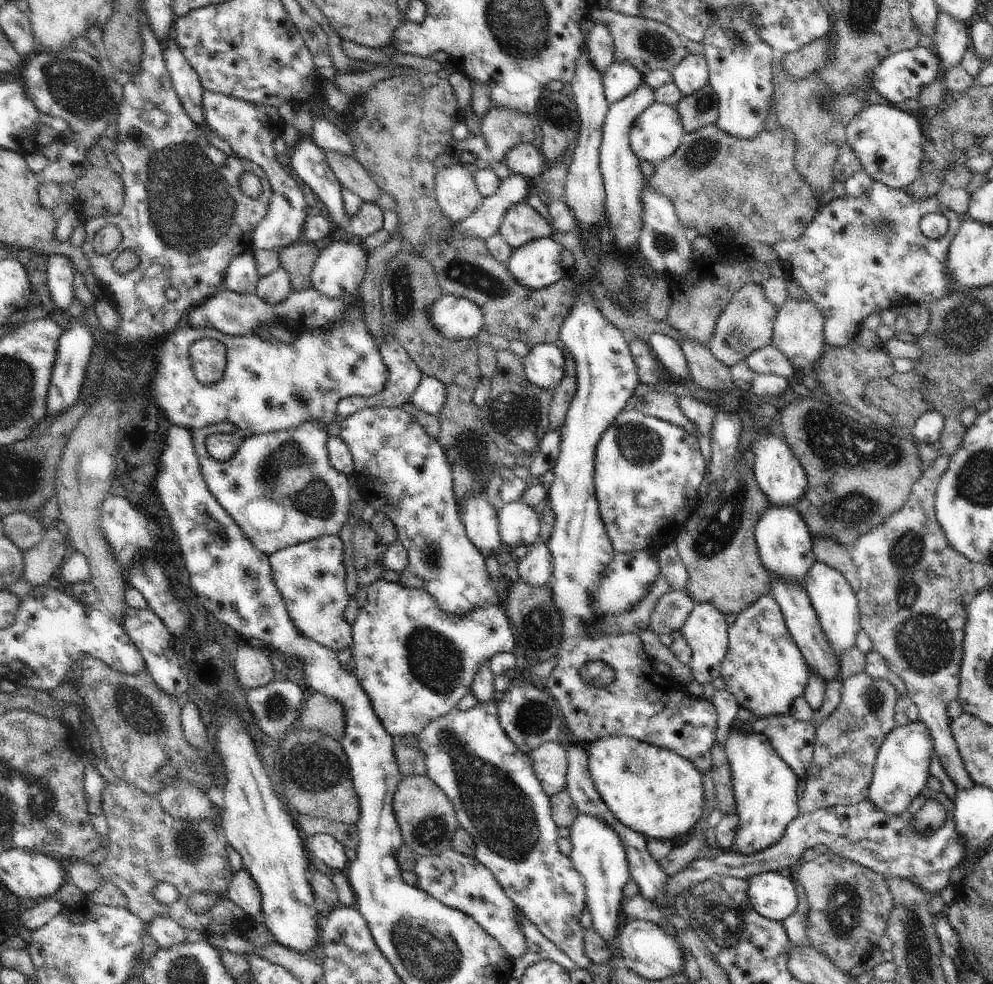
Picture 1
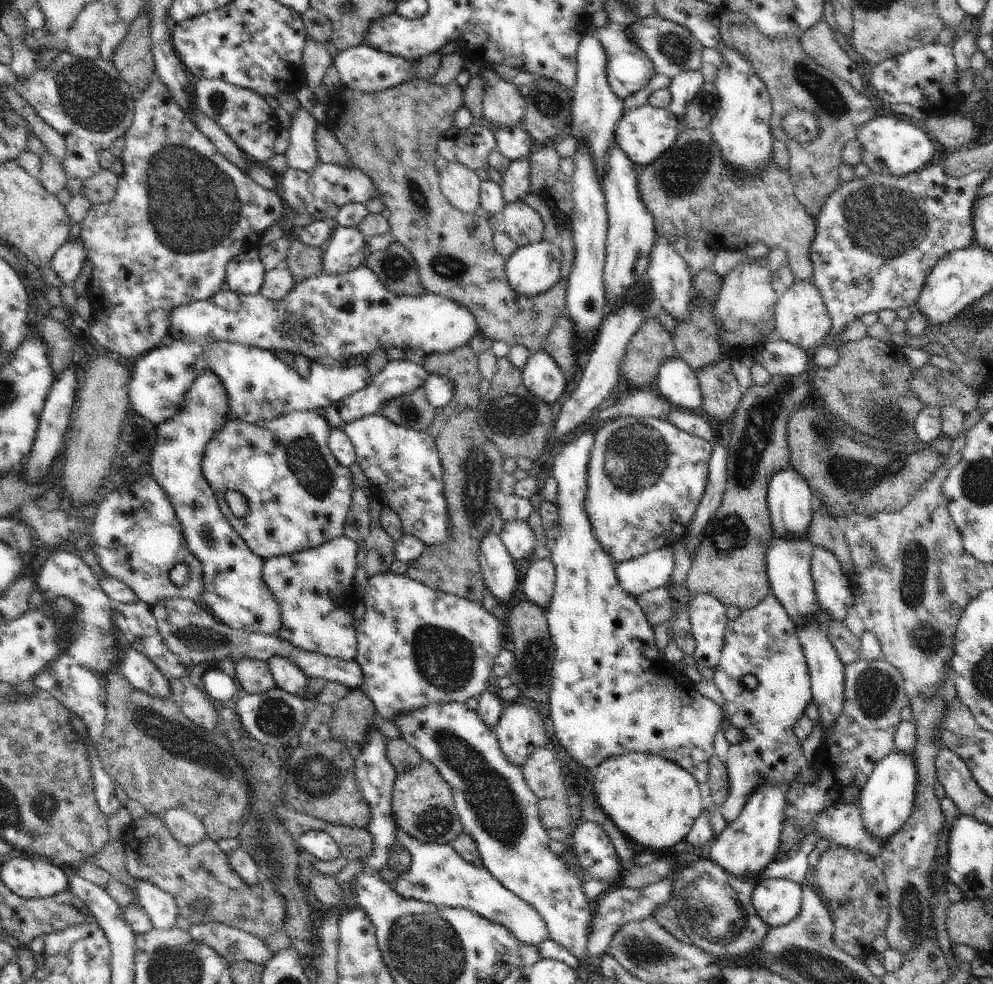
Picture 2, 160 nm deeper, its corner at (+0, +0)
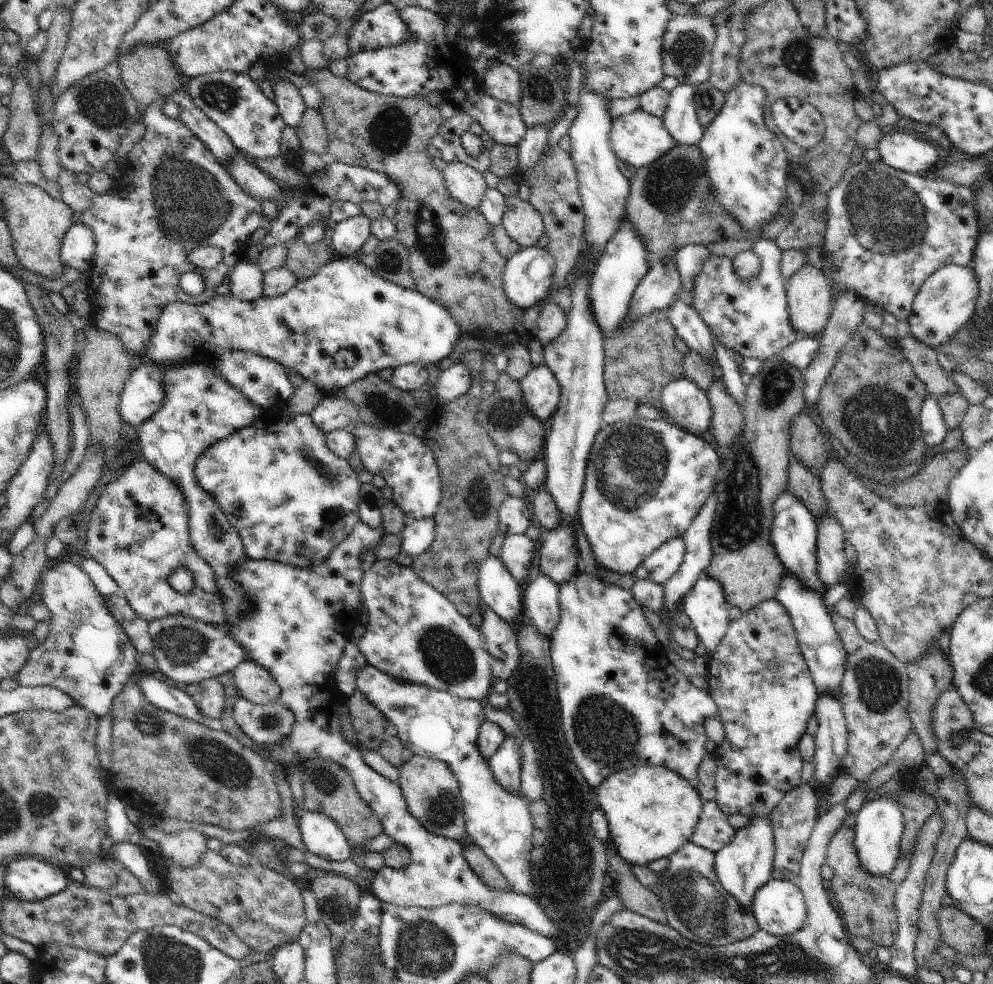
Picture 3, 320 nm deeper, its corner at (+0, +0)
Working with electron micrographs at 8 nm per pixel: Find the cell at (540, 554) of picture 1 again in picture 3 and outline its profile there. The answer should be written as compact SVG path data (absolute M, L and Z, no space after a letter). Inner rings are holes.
M540 574L530 584L524 585L522 591L523 622L536 626L536 632L550 639L560 617L559 586L550 576Z

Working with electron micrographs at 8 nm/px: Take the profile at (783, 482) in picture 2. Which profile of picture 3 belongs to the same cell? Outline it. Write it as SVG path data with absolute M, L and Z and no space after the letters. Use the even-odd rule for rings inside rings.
M786 490L782 492L773 507L774 522L771 527L771 542L780 558L780 562L784 566L785 572L794 574L796 578L800 578L800 582L810 588L810 590L818 590L818 594L825 596L827 592L824 582L820 582L818 574L816 574L816 550L817 550L817 532L815 517L810 510L802 503L802 500Z

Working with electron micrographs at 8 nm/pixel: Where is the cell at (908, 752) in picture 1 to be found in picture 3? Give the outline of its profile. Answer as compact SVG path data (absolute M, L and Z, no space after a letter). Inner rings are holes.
M889 793L866 802L856 815L856 826L853 830L860 866L872 876L889 877L899 860L901 837L904 832L904 817L899 806L899 795Z

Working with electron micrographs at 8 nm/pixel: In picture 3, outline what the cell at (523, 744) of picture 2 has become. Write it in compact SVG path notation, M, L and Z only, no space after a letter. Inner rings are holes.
M508 734L505 735L502 746L490 758L490 770L494 778L500 782L500 786L510 790L512 794L523 794L520 788L522 752L517 739Z

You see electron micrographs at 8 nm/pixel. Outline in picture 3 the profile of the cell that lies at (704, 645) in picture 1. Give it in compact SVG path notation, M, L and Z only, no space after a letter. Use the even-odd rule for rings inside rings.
M704 571L680 603L679 610L692 622L707 657L716 654L716 648L727 632L731 622L729 608L720 582L708 578Z

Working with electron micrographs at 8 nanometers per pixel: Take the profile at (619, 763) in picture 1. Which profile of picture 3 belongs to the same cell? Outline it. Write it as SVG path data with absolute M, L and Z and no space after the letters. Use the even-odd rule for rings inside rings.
M634 766L620 770L604 778L604 782L595 789L598 804L609 822L613 846L617 854L631 866L647 866L654 860L670 858L680 848L690 843L696 824L703 808L703 799L688 780L664 766Z

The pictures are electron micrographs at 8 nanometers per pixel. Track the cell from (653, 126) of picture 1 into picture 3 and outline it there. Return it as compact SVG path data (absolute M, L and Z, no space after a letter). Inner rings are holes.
M638 109L631 114L616 118L612 122L610 147L619 160L627 162L637 170L656 162L658 158L662 158L674 146L674 138L666 129L663 118L649 114L644 110Z

